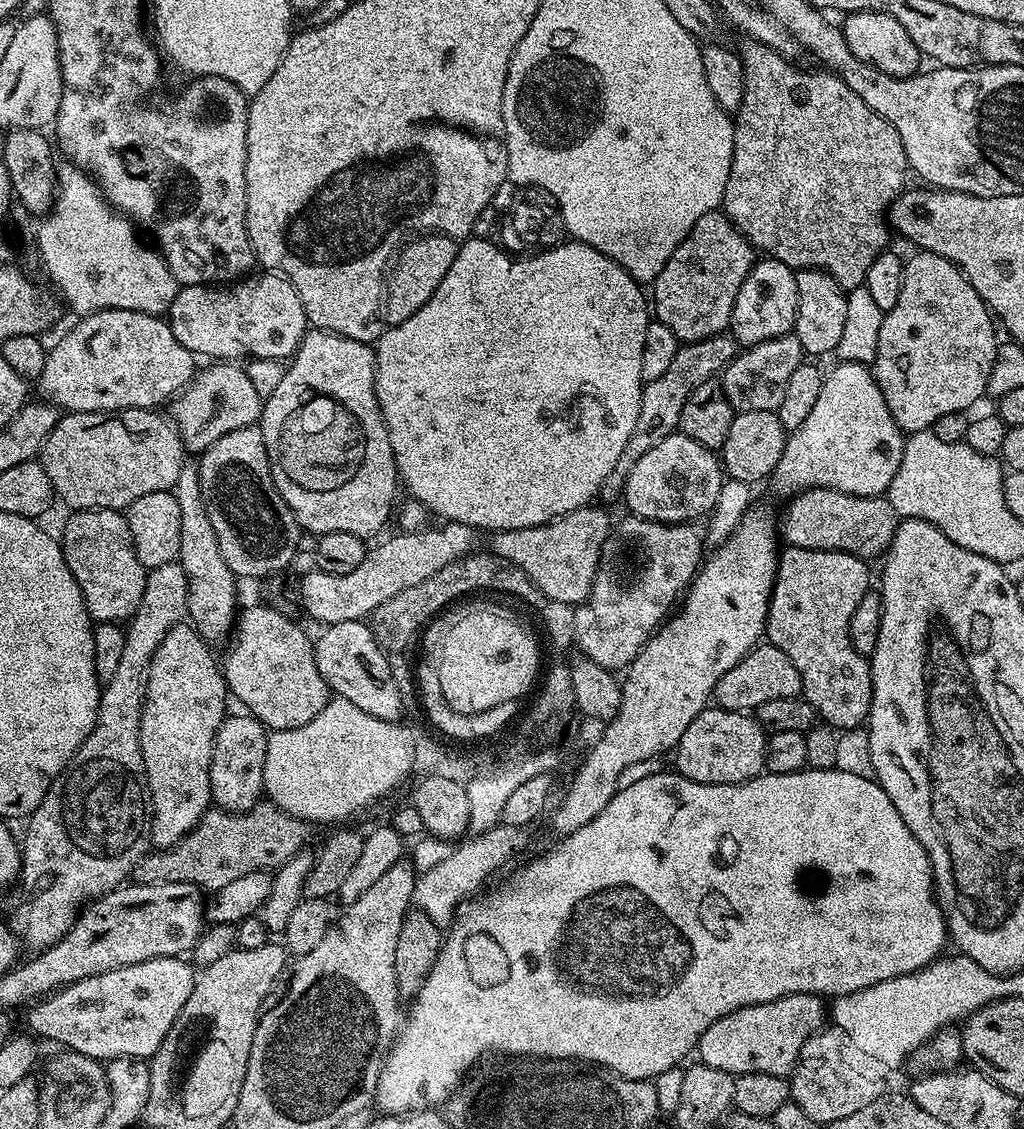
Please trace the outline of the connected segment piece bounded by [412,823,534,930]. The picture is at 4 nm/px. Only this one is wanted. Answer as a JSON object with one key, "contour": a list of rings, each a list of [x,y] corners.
{"contour":[[[498,823],[490,830],[473,835],[471,837],[473,840],[465,839],[456,846],[457,849],[455,847],[449,851],[448,856],[442,862],[438,862],[438,866],[427,868],[417,875],[412,895],[413,905],[441,930],[447,929],[456,919],[456,911],[461,904],[481,891],[479,888],[487,882],[488,875],[495,868],[502,867],[515,852],[522,851],[531,842],[532,830],[534,830],[532,824],[506,826]]]}

